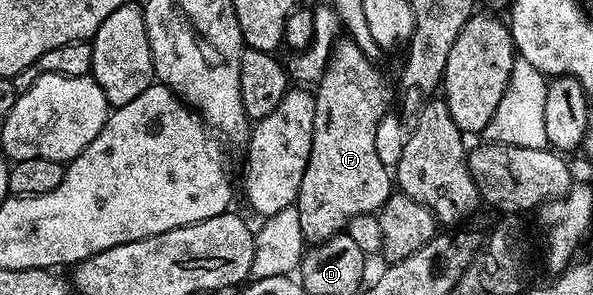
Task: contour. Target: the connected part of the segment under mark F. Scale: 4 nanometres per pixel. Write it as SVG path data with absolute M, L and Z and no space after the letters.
M351 41L337 42L332 56L324 66L324 76L315 88L314 141L310 149L310 161L306 161L306 173L302 173L302 185L298 185L298 197L294 204L298 221L302 225L304 242L308 245L327 243L347 228L348 222L362 214L379 212L380 207L394 193L394 179L380 160L376 148L376 130L388 111L392 99L392 87L388 79L380 75L375 62L362 61L358 45Z

